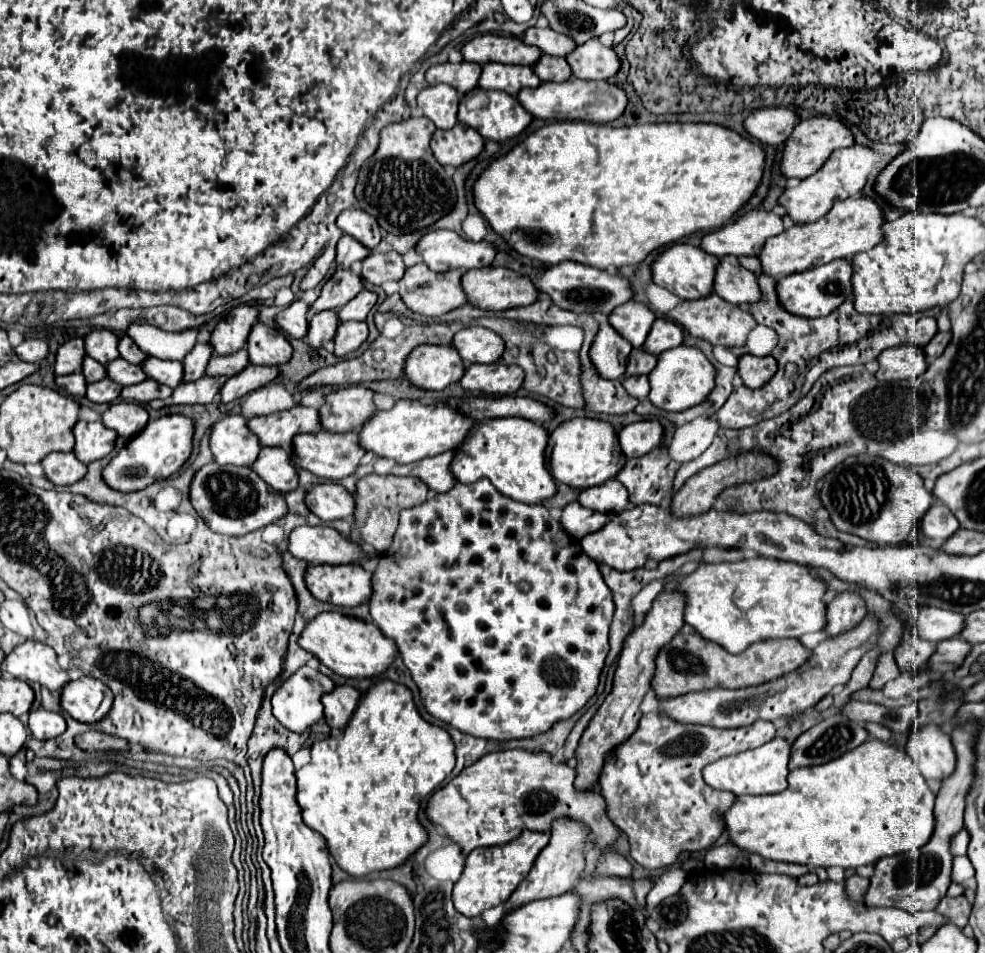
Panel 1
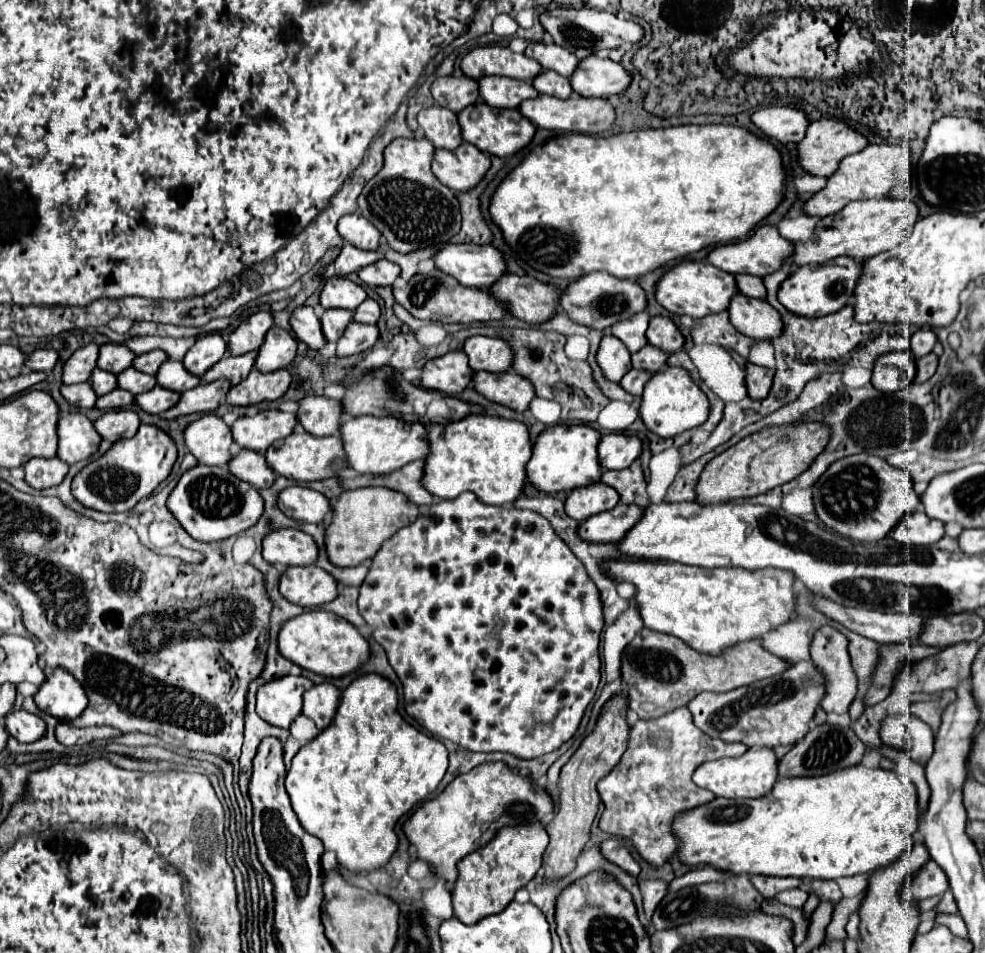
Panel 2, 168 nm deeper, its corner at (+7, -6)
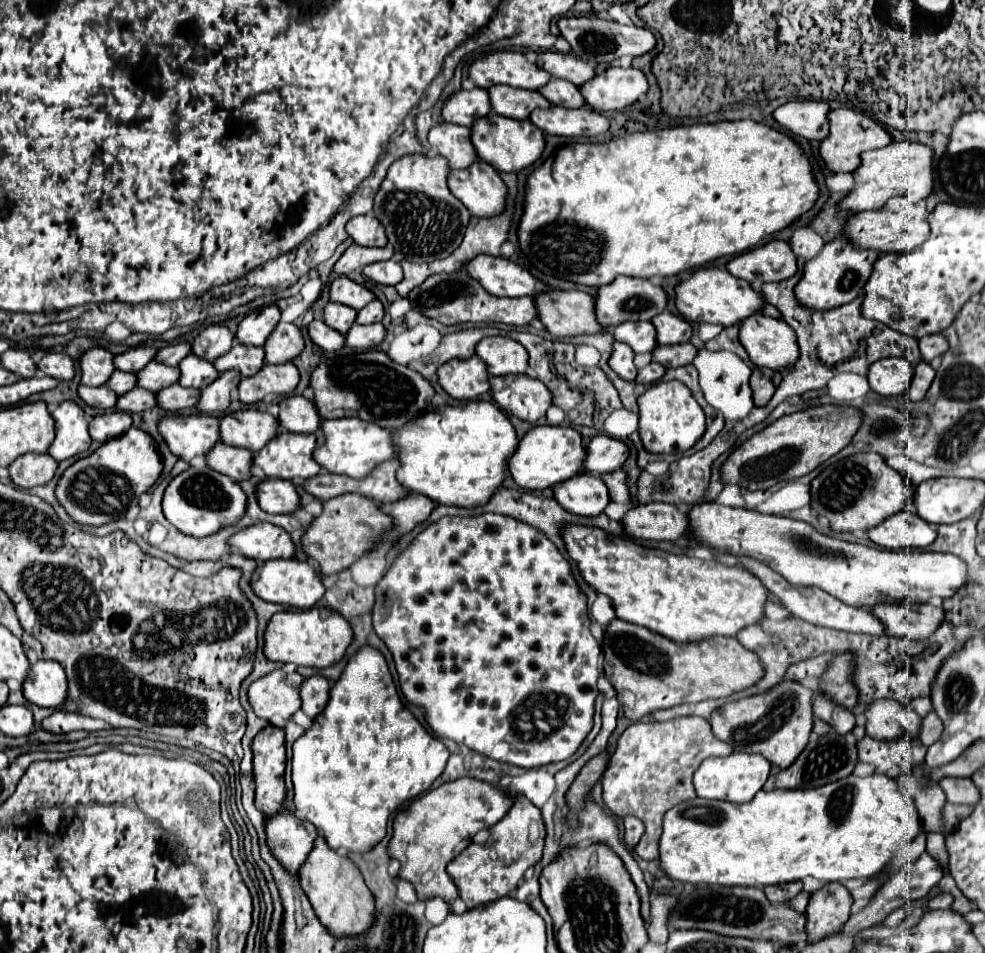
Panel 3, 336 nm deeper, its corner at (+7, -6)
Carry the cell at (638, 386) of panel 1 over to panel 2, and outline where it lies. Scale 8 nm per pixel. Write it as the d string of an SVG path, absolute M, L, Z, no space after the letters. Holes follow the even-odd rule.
M629 370L619 384L621 384L623 390L627 390L629 394L641 396L641 394L643 394L643 386L647 384L647 380L649 380L651 376L653 376L653 374L651 374L651 372L645 372L645 370Z

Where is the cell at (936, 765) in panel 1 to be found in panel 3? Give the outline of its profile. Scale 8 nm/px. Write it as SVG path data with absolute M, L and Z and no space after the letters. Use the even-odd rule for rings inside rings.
M875 700L865 708L865 730L875 740L895 740L901 736L919 736L921 718L895 700Z

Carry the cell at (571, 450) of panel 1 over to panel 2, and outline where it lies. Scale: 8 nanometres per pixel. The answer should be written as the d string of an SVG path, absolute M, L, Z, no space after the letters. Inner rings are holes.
M557 424L551 428L545 428L535 444L533 444L533 456L527 464L527 478L529 482L547 494L555 492L571 492L575 488L591 486L601 480L601 464L599 464L599 446L601 434L587 426L587 424Z

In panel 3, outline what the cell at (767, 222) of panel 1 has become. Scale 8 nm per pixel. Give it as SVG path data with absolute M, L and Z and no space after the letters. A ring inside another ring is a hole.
M771 240L729 260L727 270L747 282L781 282L795 276L797 258L787 242Z

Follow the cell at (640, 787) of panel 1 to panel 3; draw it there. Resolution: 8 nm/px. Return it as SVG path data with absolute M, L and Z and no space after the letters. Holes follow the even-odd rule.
M697 716L649 724L635 722L621 734L603 774L603 800L619 818L635 816L643 820L645 834L637 844L637 856L643 860L657 860L663 814L675 804L697 796L691 778L705 758L729 756L731 752L731 746L713 736L711 724Z

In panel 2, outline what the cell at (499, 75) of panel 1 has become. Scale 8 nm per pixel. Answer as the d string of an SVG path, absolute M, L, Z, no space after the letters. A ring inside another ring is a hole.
M483 76L479 78L479 94L495 108L517 108L519 102L535 98L539 92L533 88L533 84L523 80L507 76Z

